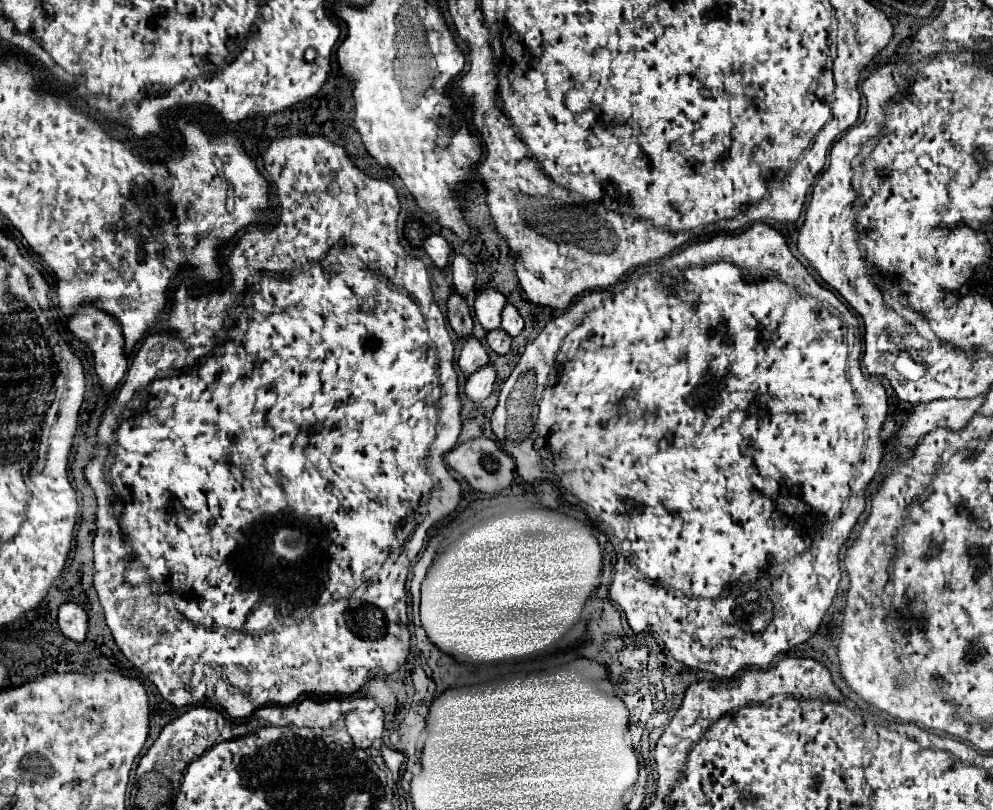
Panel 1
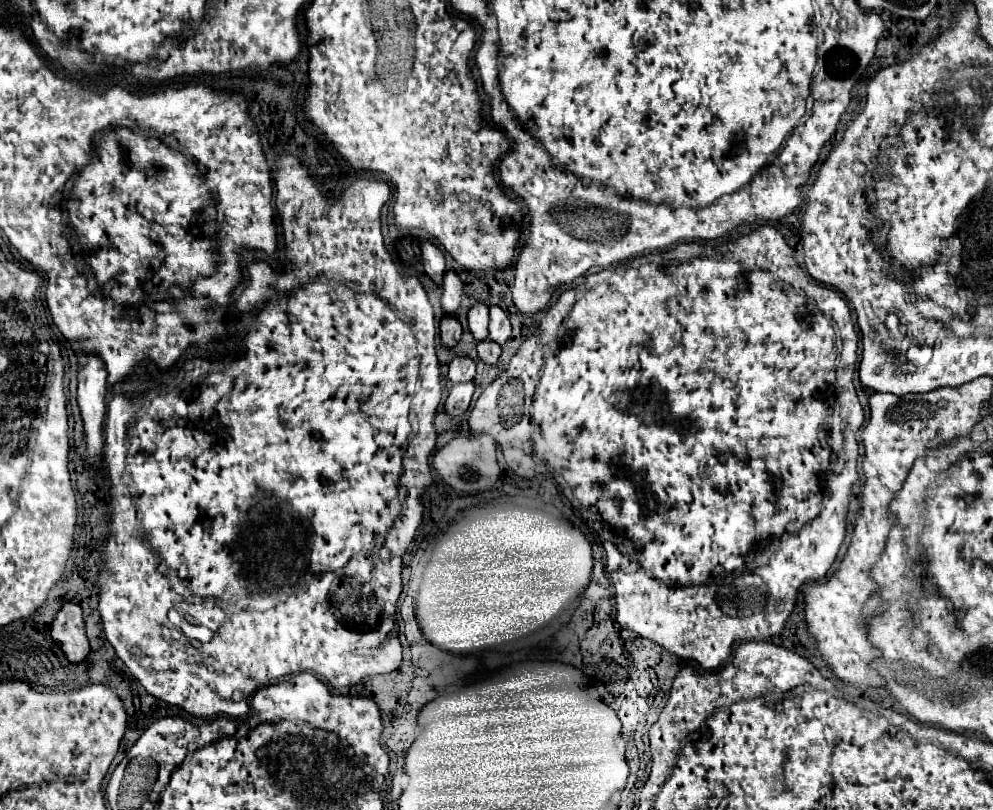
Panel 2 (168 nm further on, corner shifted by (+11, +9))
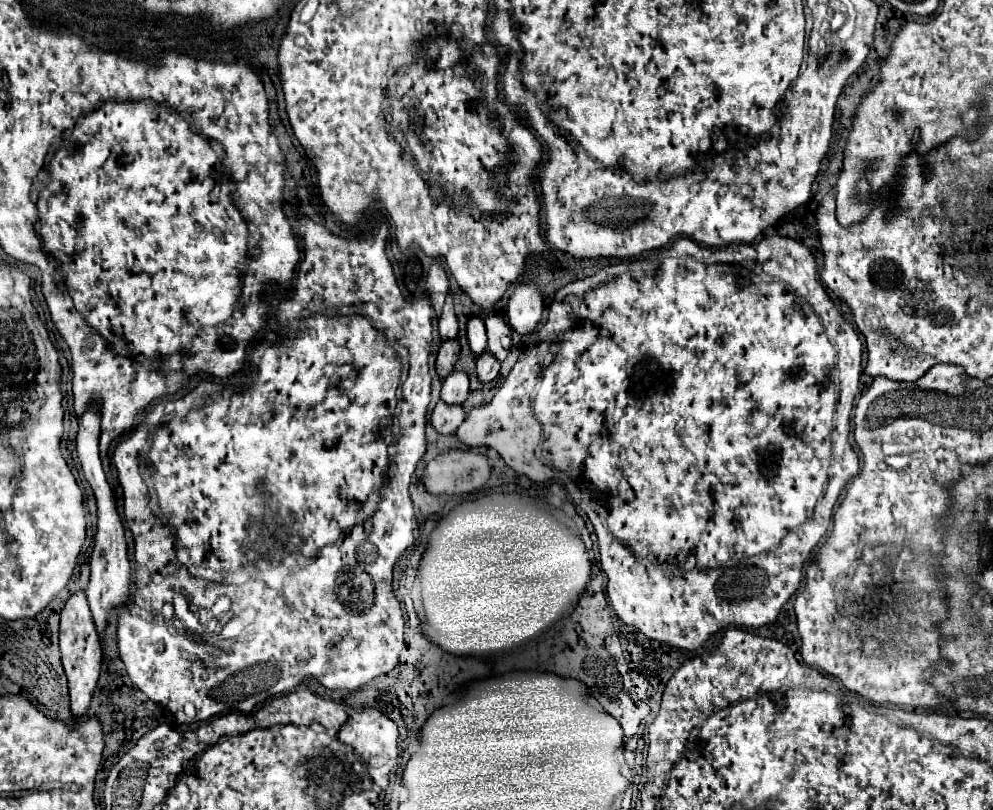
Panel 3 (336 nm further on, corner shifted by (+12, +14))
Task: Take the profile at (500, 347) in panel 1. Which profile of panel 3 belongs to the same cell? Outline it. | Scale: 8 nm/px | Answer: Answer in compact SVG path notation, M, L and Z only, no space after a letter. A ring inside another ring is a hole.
M489 352L481 354L481 358L477 360L477 378L479 378L479 382L487 384L487 382L493 382L497 376L499 376L499 362Z

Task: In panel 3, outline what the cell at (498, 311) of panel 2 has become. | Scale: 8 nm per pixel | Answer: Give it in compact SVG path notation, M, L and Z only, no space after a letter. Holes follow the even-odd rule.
M491 314L485 318L485 328L487 328L487 338L489 338L489 352L499 362L503 362L511 348L511 330L507 322L499 314Z

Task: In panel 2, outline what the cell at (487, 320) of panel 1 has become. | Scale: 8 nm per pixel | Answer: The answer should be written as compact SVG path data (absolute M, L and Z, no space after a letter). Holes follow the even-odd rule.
M476 303L468 311L468 323L470 323L470 331L476 341L482 341L488 337L488 307L486 307L486 303Z

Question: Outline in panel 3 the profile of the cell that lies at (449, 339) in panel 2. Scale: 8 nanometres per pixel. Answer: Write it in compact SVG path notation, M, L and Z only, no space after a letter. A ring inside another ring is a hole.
M443 342L441 344L439 354L437 354L437 364L435 364L437 366L437 376L441 380L445 380L453 372L457 356L459 356L459 342Z

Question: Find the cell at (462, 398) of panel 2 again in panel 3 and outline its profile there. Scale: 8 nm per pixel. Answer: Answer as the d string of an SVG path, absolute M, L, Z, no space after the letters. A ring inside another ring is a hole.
M441 400L431 414L431 426L443 436L455 434L463 420L465 420L463 406L445 406L445 402L441 402Z

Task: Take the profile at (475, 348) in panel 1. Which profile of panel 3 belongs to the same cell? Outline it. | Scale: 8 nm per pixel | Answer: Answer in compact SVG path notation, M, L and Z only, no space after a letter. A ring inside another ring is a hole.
M453 370L449 378L445 378L441 388L441 400L445 404L465 404L469 394L469 376L461 370Z

